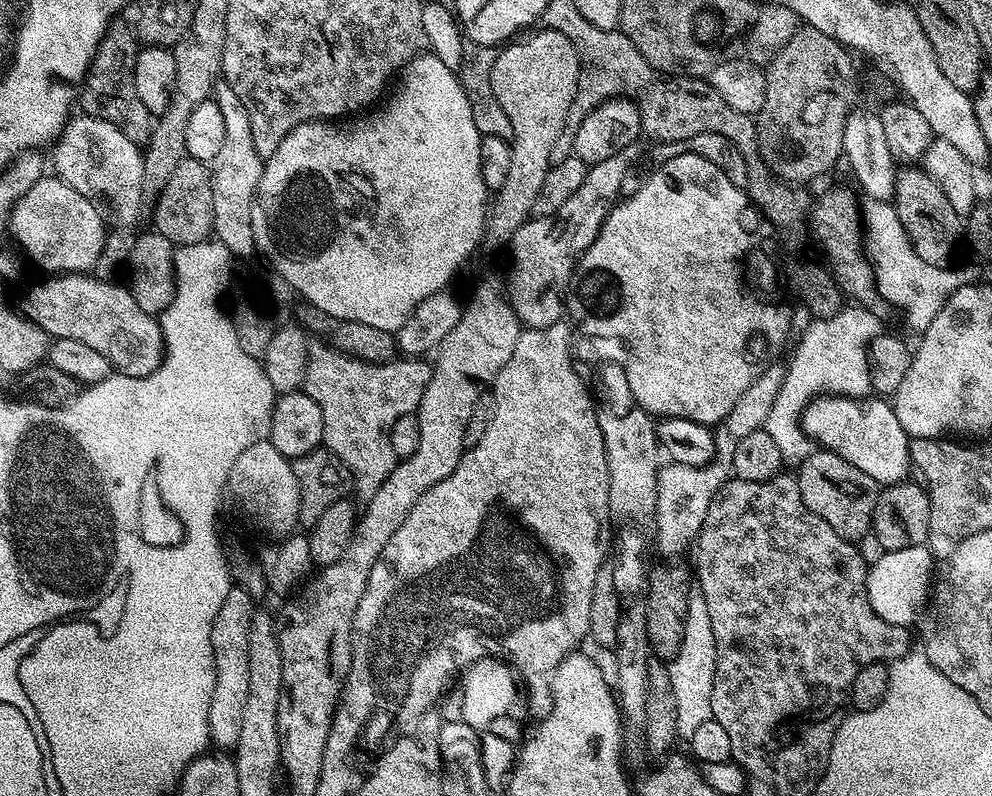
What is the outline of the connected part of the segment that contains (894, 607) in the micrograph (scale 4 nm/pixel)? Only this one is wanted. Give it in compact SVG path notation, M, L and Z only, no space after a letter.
M921 546L919 548L907 548L906 550L894 550L893 552L885 552L882 558L878 558L874 561L874 563L869 567L868 570L868 600L872 604L872 609L875 610L879 614L881 618L887 624L895 624L897 626L908 626L911 625L911 620L915 618L916 615L919 614L920 611L925 611L926 605L930 600L930 589L934 584L934 557L931 552L928 551L927 547Z

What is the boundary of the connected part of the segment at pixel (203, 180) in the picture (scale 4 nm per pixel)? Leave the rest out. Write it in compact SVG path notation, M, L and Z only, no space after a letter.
M186 158L178 162L178 170L170 176L170 182L166 184L158 197L160 205L156 208L156 229L155 231L167 240L171 240L173 245L196 244L199 240L207 240L213 235L216 223L214 212L214 190L212 189L212 169L203 160Z

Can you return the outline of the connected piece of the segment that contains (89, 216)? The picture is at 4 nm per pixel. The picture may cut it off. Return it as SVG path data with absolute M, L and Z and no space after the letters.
M59 178L34 182L14 206L10 236L13 236L29 256L48 274L70 272L91 273L96 267L106 237L105 217L93 201Z

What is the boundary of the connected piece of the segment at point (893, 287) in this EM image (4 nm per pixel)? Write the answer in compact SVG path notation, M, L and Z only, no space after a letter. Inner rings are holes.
M873 200L868 206L869 208L863 209L862 224L867 229L866 251L876 270L876 286L881 296L888 292L887 303L893 309L908 308L908 312L912 312L912 321L907 324L909 329L928 328L945 302L964 287L965 277L960 277L955 272L955 267L930 266L930 262L922 262L922 258L918 258L918 254L912 249L910 238L903 233L904 227L896 213L895 203ZM884 232L893 234L882 234Z

